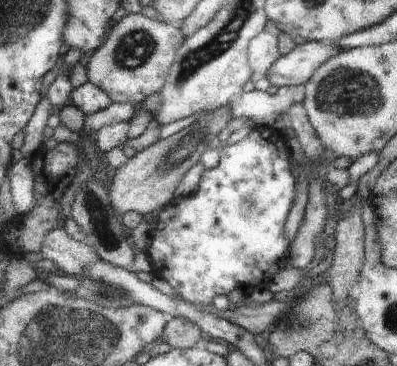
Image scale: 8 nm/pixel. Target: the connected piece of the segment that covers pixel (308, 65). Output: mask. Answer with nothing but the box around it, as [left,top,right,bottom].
[269,40,340,88]

